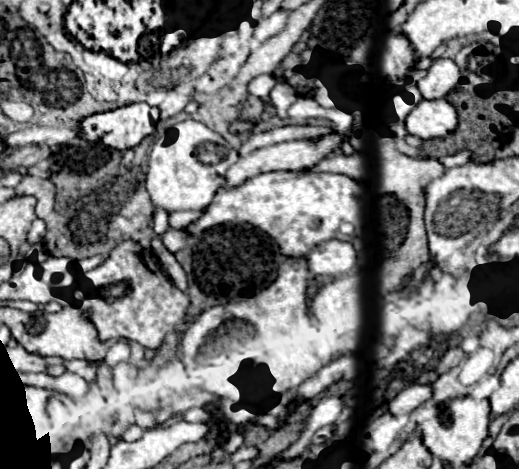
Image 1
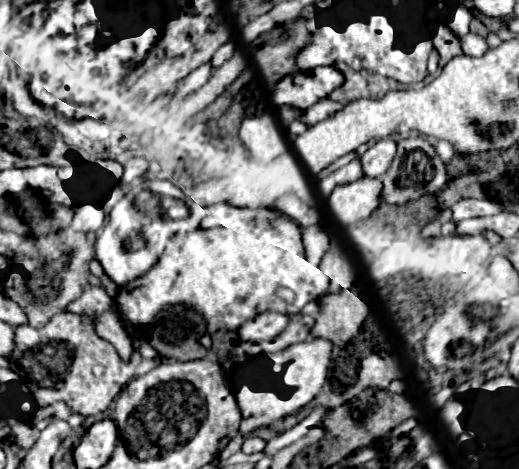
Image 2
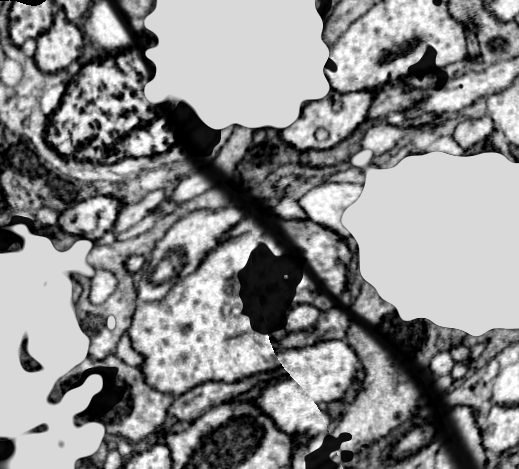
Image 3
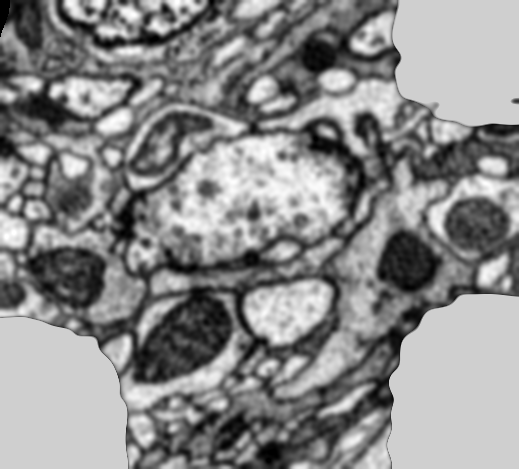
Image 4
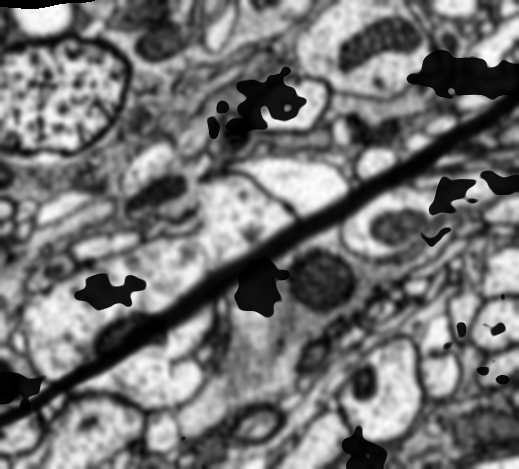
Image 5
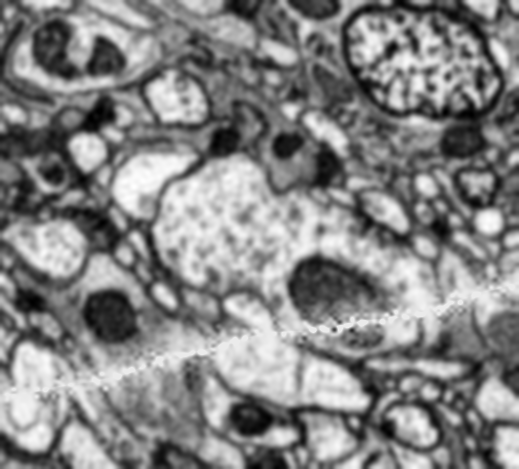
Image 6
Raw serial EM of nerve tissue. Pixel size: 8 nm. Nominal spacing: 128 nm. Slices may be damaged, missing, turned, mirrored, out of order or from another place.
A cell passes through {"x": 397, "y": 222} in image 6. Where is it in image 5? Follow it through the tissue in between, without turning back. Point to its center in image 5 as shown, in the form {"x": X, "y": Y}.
{"x": 95, "y": 248}

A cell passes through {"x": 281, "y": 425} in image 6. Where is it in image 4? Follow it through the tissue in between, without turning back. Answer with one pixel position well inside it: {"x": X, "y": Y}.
{"x": 268, "y": 368}

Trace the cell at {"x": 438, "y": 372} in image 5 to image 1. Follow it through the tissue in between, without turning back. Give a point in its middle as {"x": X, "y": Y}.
{"x": 514, "y": 386}

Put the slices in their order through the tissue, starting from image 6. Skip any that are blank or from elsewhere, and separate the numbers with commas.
6, 5, 3, 4, 2, 1

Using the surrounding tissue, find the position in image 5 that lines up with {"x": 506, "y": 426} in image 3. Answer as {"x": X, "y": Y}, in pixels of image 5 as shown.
{"x": 433, "y": 382}

